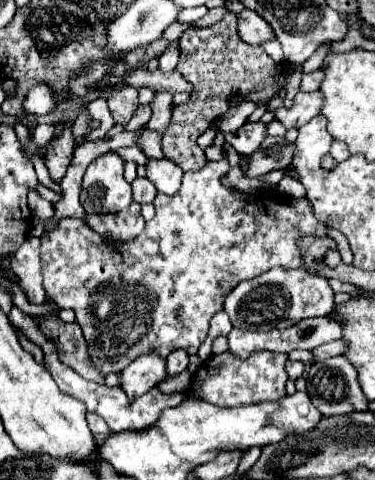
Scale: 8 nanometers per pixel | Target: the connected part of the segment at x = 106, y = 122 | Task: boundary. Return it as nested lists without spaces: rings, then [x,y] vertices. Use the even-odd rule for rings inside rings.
[[[97,98],[96,100],[88,104],[88,111],[92,111],[91,115],[94,120],[100,122],[100,127],[93,130],[86,142],[96,141],[103,138],[107,132],[115,125],[114,119],[108,109],[108,105],[105,99]]]

